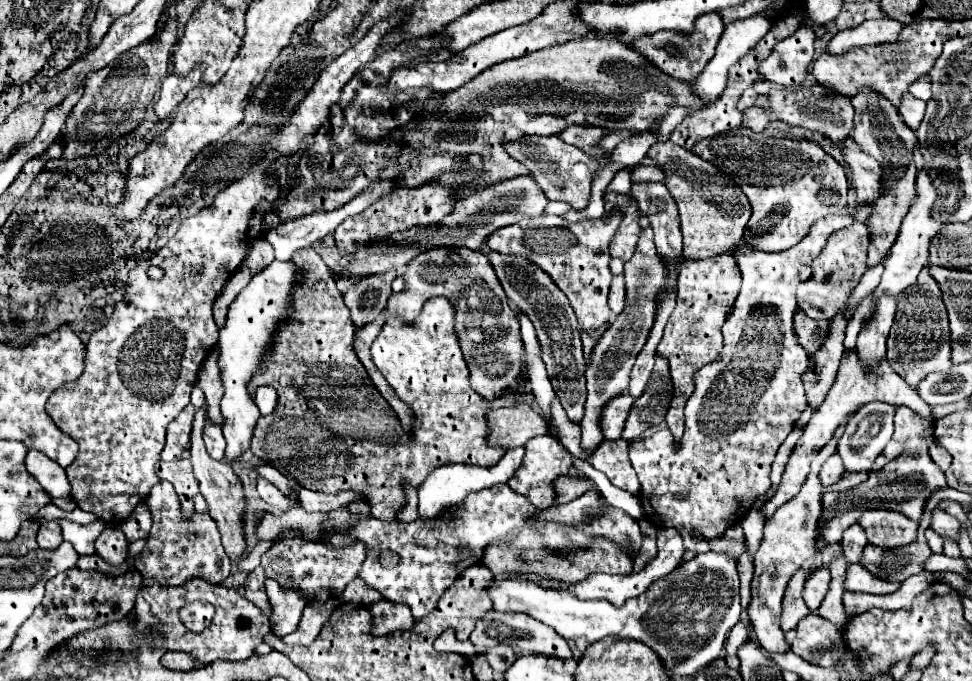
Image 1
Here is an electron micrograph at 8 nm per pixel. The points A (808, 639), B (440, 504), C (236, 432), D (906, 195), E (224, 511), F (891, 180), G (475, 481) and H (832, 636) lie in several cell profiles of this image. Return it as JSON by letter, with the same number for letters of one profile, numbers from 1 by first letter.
{"A":1,"B":2,"C":3,"D":4,"E":5,"F":4,"G":2,"H":1}

